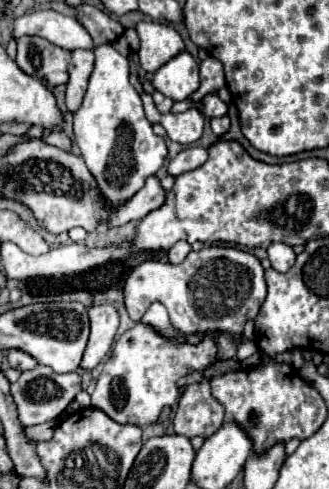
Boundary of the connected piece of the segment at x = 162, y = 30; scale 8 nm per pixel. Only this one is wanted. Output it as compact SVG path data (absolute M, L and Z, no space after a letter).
M140 21L136 25L136 33L140 37L138 57L144 71L160 69L166 61L170 61L176 53L184 49L180 33L168 23Z

